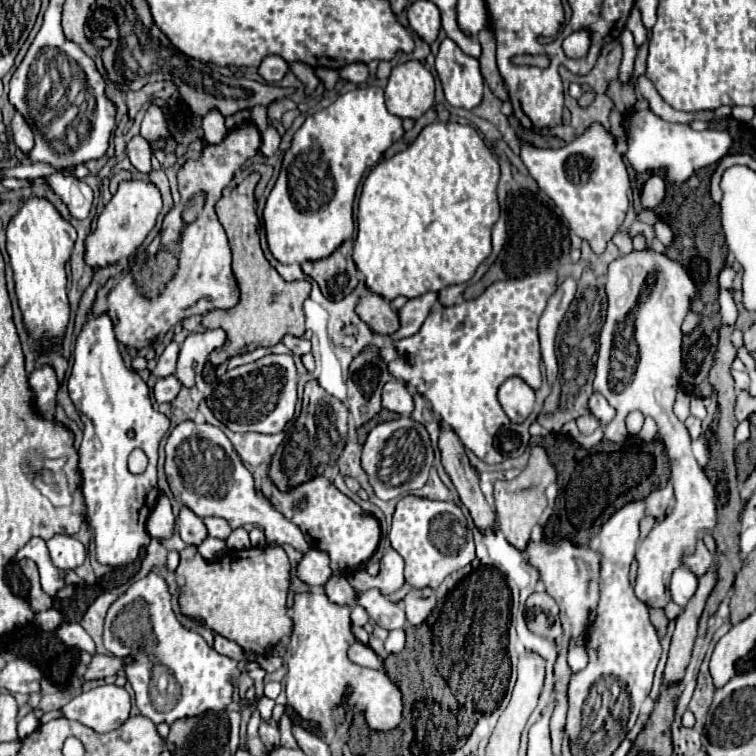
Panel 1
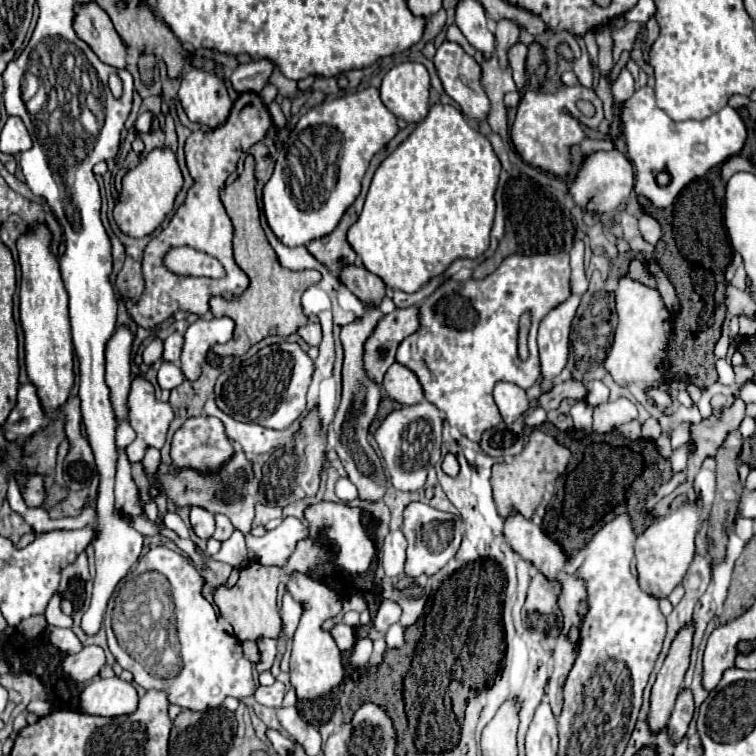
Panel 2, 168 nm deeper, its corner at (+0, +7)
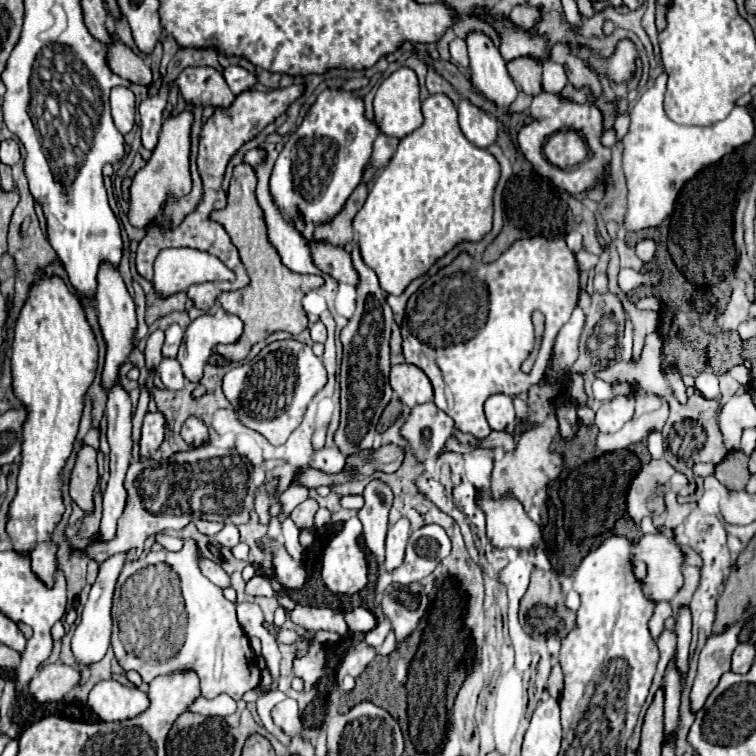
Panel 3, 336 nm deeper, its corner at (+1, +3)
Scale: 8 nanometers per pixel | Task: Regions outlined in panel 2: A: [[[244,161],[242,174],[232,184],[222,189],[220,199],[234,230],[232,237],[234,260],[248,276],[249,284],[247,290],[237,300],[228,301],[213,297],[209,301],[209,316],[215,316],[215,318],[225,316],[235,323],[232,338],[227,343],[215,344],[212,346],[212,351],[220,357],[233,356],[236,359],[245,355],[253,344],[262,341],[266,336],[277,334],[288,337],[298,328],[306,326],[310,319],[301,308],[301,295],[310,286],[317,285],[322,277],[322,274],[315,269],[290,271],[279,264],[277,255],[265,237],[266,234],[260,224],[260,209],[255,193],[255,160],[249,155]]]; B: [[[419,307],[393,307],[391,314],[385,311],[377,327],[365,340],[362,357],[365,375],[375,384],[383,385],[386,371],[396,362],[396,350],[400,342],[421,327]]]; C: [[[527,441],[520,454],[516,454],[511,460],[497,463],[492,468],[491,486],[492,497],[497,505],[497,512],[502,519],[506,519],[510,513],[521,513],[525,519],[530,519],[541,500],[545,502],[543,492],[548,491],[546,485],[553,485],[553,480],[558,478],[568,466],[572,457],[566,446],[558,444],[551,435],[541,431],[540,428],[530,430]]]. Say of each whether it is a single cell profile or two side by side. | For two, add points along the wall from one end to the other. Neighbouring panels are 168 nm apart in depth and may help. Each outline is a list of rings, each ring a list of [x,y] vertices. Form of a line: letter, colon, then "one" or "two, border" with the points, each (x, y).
A: one
B: one
C: one

